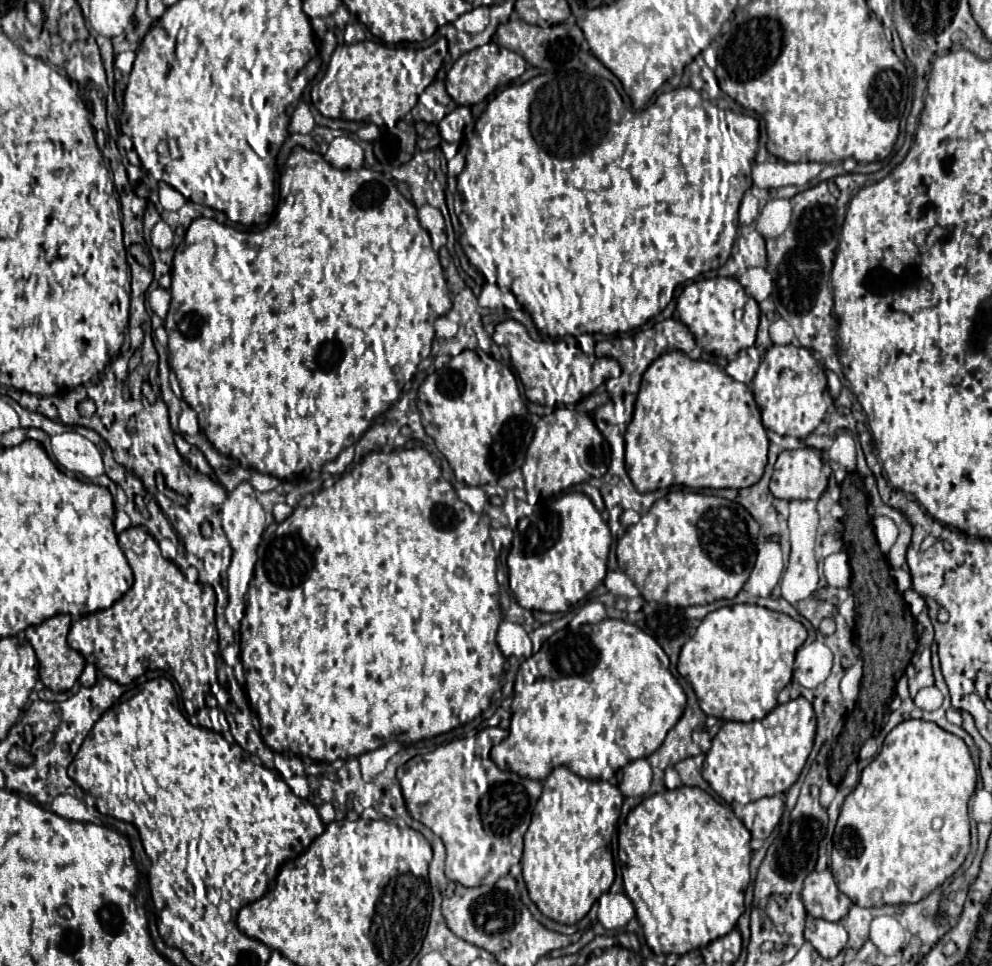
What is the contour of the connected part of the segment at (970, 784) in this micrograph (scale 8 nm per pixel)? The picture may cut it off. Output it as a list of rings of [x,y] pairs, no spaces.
[[[906,719],[896,725],[840,809],[832,837],[834,849],[830,867],[838,889],[860,907],[922,901],[964,863],[970,851],[968,801],[974,791],[976,767],[960,737],[922,719]]]

